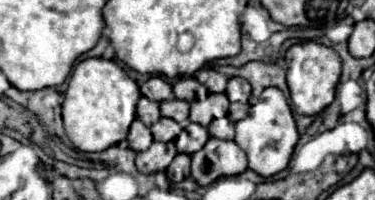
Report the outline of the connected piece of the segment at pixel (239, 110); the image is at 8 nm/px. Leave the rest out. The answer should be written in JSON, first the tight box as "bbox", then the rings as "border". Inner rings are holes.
{"bbox":[229,103,249,123],"border":[[[231,103],[231,107],[229,107],[229,119],[233,123],[243,119],[247,113],[249,113],[249,105],[247,103]]]}

